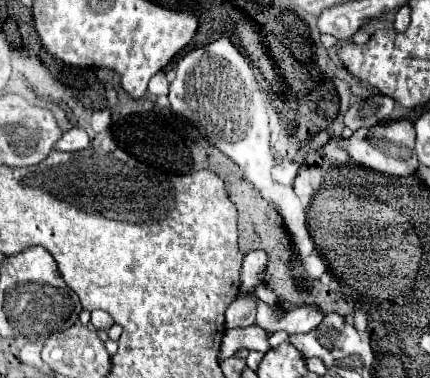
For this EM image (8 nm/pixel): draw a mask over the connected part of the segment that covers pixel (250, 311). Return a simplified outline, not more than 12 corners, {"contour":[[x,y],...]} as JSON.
{"contour":[[238,296],[226,310],[228,328],[252,326],[256,304]]}

